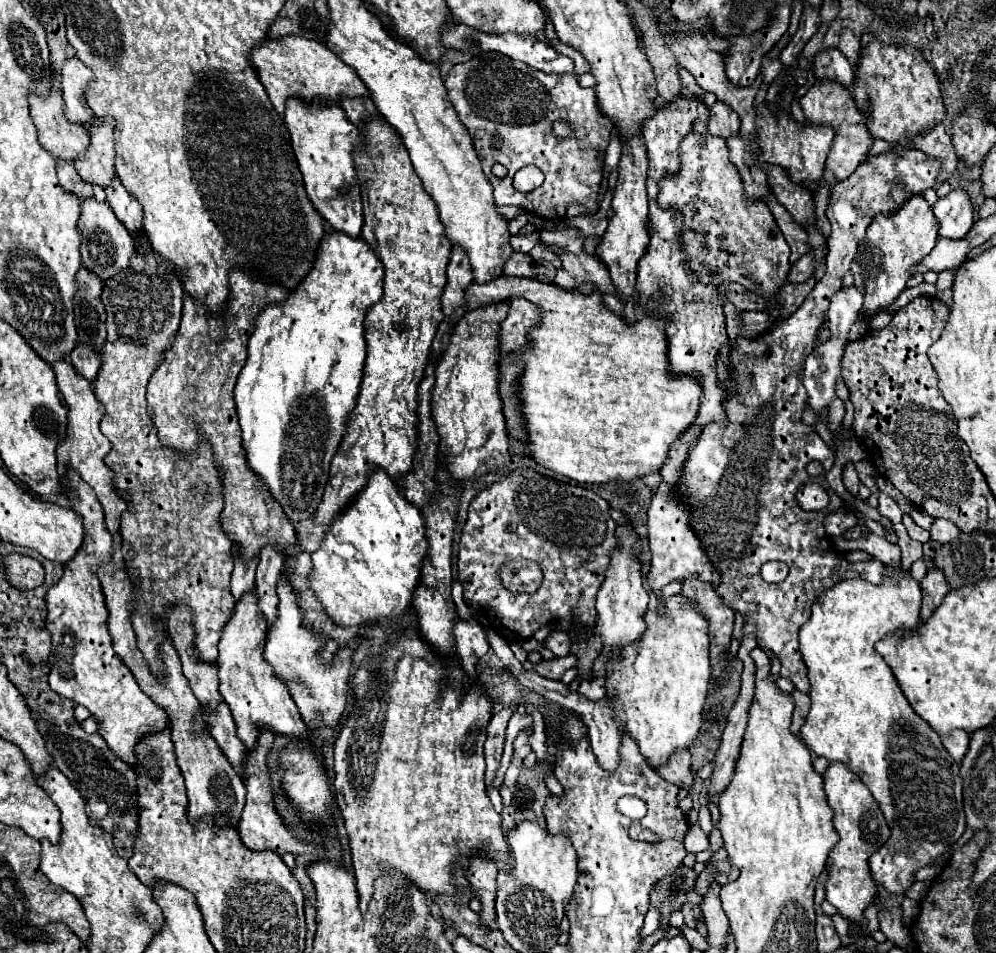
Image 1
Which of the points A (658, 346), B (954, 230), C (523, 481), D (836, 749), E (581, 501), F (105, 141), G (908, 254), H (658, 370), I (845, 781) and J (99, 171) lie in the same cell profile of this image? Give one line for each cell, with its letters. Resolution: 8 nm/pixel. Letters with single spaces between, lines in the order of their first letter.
A H
B
C E
D
F J
G
I

